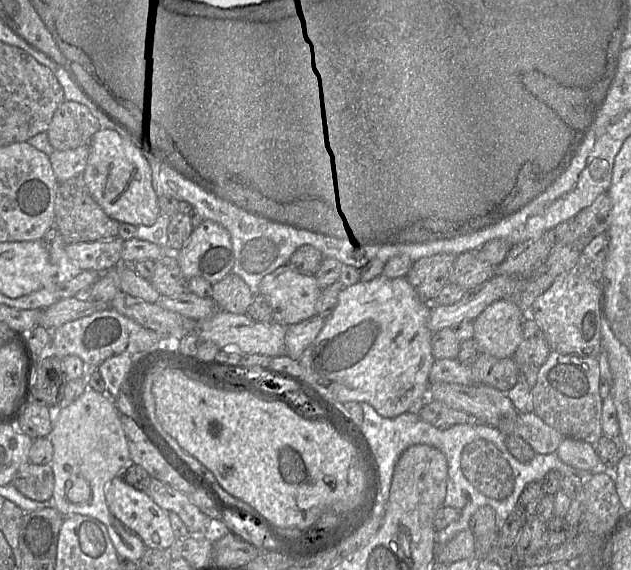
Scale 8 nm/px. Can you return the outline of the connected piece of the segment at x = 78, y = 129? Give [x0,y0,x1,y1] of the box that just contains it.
[47,100,99,150]

